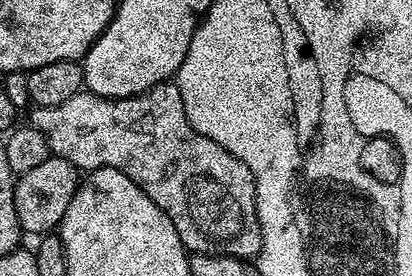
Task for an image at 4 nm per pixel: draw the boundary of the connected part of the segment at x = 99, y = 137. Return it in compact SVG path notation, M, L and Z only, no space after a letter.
M159 83L140 95L128 99L106 99L89 90L81 90L65 105L35 107L30 112L30 126L36 127L47 139L52 156L69 161L72 168L90 173L98 167L112 167L129 176L173 221L177 237L188 252L200 255L228 255L234 259L254 260L263 249L259 218L255 212L255 178L237 157L233 157L217 141L209 141L185 117L179 84Z

